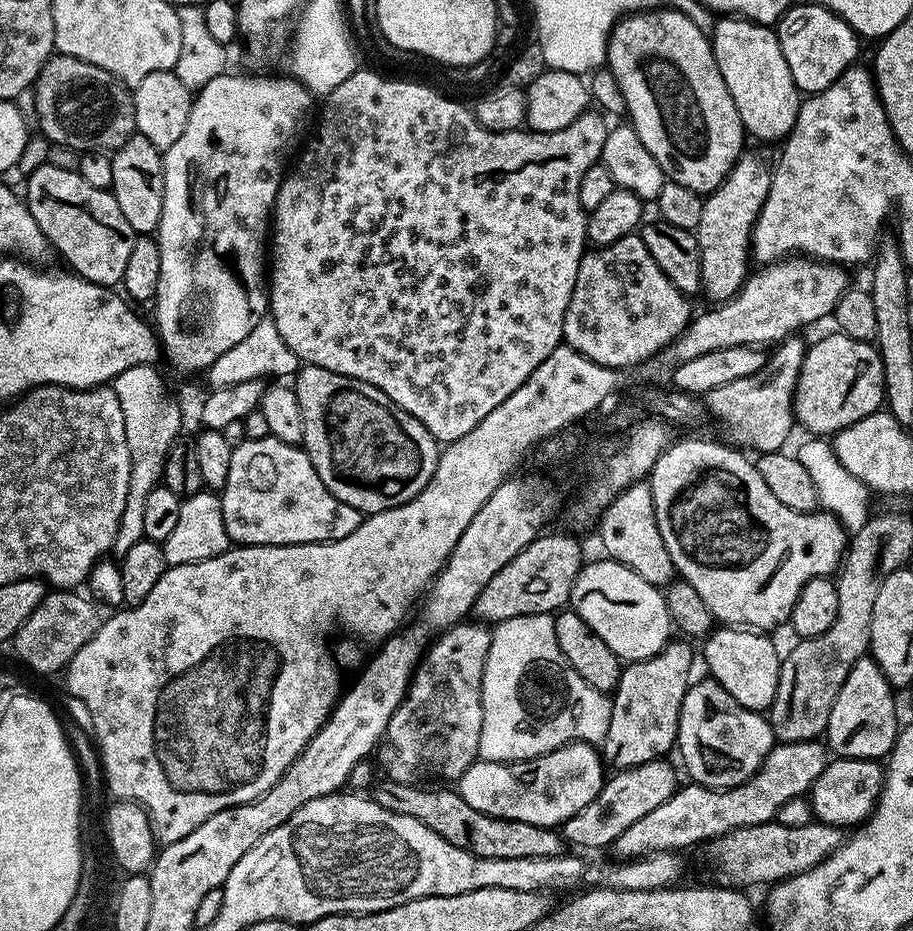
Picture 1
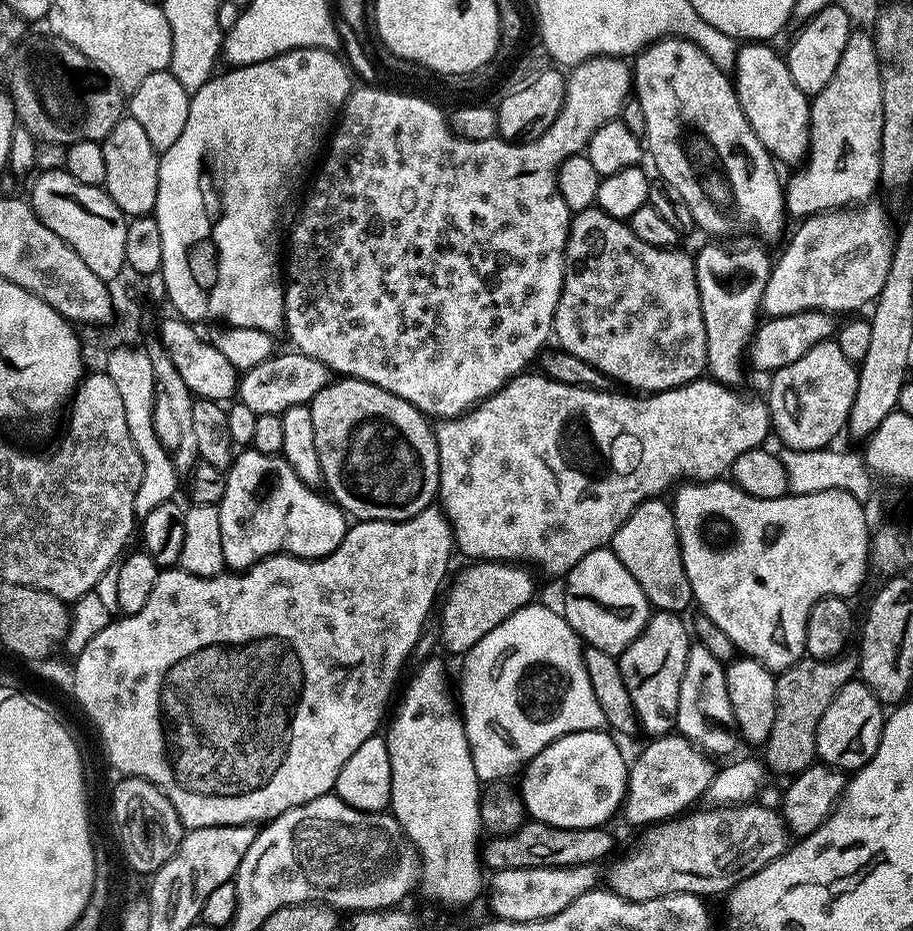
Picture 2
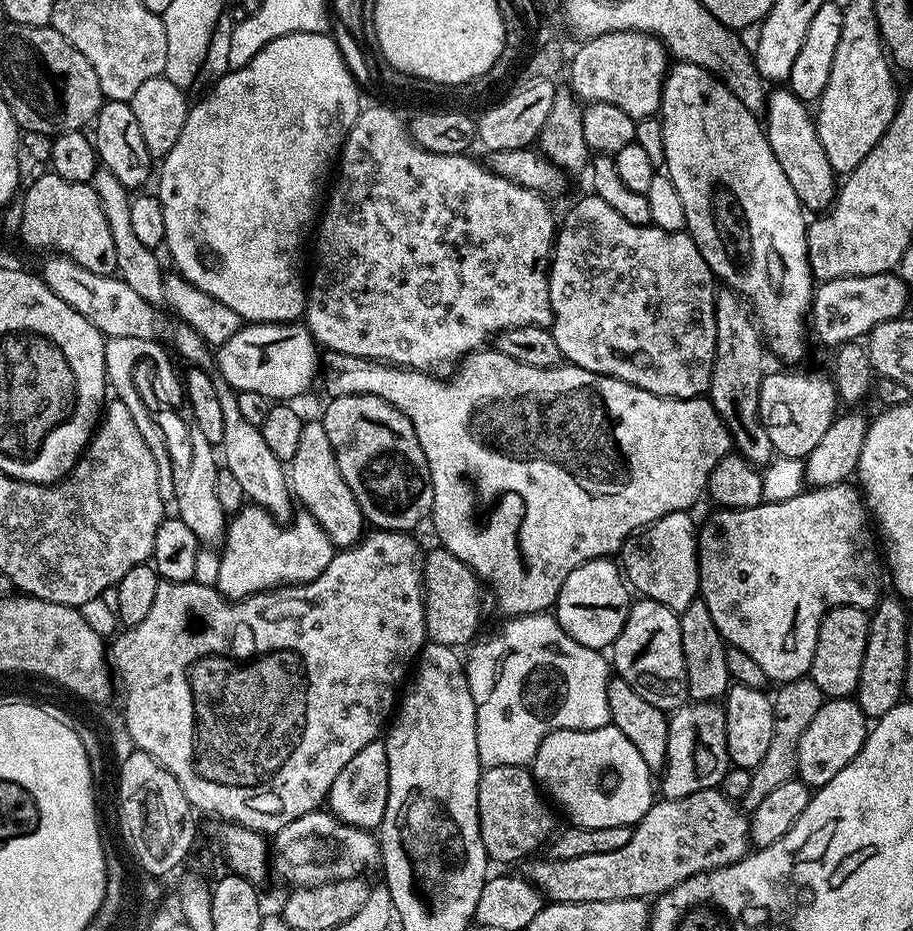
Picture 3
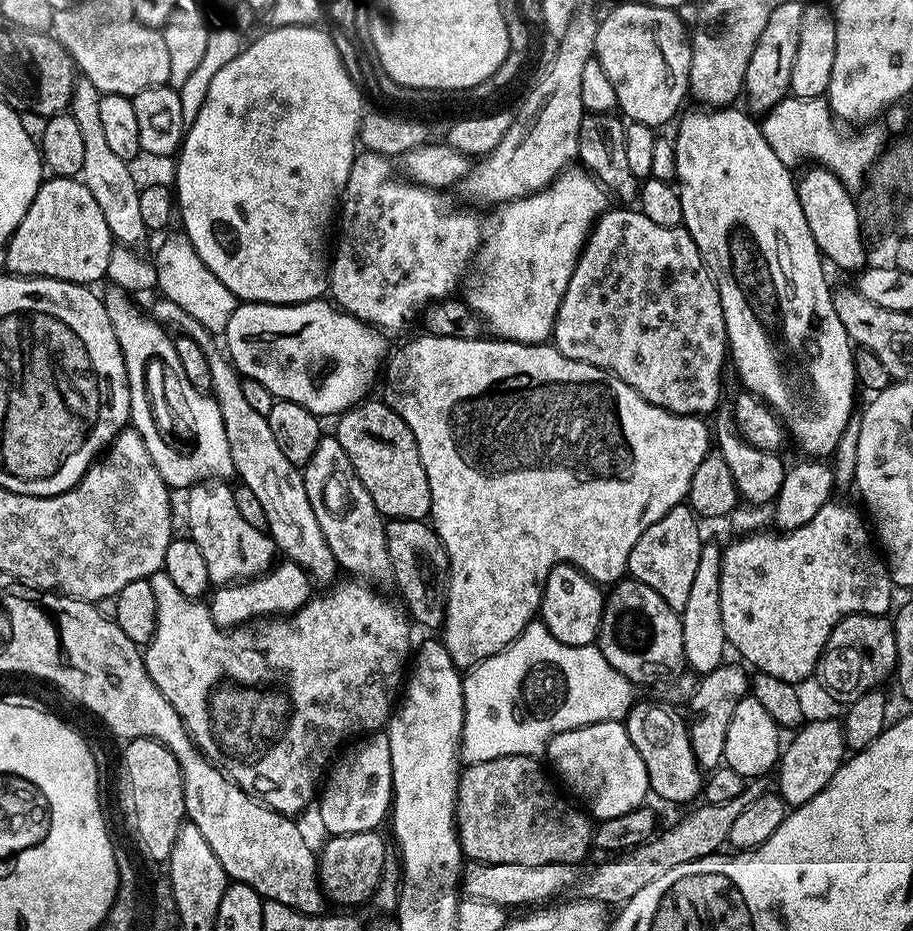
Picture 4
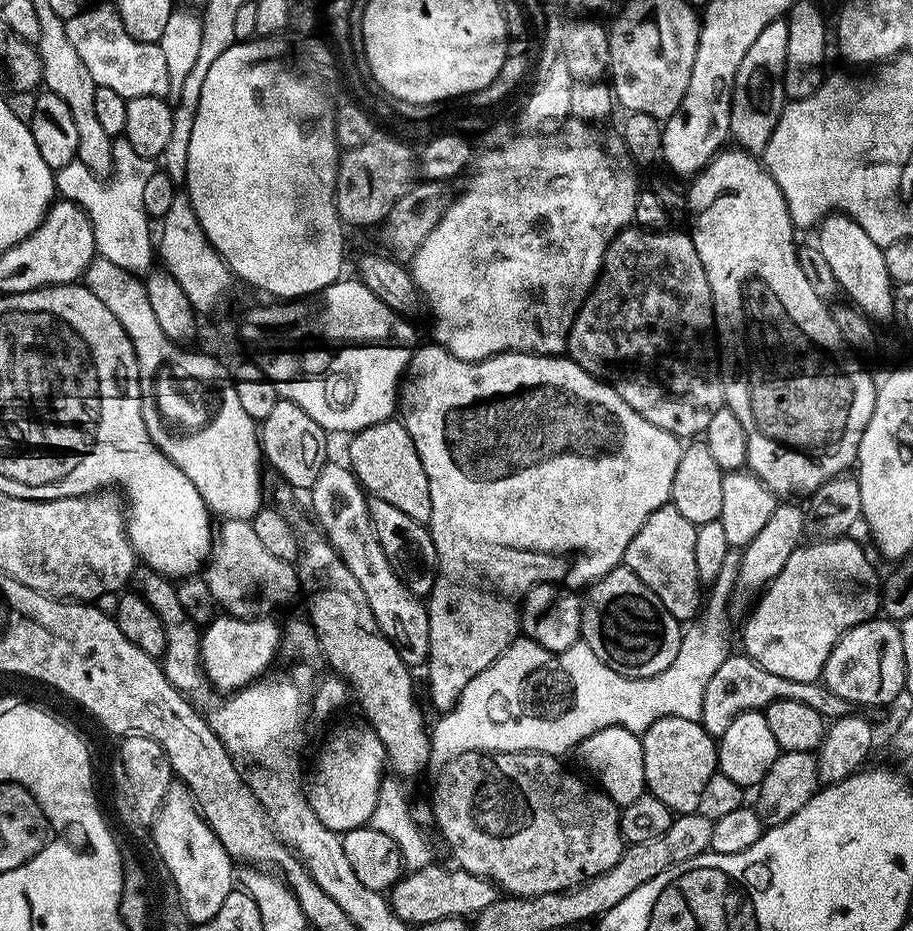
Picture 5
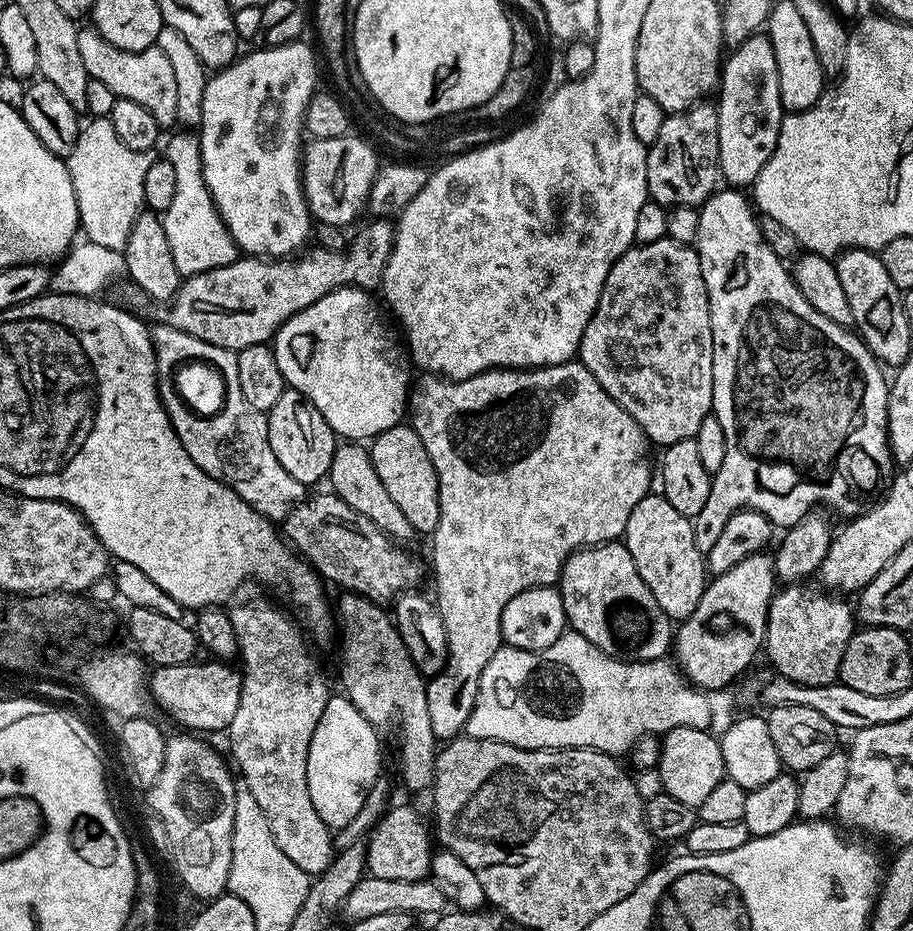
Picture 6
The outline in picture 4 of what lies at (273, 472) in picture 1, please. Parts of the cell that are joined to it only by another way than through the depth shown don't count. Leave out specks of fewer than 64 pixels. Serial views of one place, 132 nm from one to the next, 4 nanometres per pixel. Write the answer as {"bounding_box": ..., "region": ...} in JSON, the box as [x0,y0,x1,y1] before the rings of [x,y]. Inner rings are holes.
{"bounding_box":[210,562,314,630],"region":[[[280,562],[253,580],[217,587],[211,593],[211,596],[213,595],[212,600],[210,599],[212,617],[216,624],[227,630],[261,618],[286,616],[298,611],[312,599],[314,595],[312,587],[314,581],[306,574],[306,570],[302,570],[302,566],[291,562]]]}

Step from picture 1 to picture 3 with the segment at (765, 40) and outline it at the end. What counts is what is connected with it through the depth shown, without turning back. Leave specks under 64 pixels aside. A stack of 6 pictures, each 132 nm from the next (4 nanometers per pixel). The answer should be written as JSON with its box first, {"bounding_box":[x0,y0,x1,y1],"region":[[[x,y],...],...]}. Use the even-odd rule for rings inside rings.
{"bounding_box":[762,87,838,213],"region":[[[777,87],[768,93],[762,127],[768,135],[770,150],[774,150],[774,158],[778,158],[778,166],[782,166],[782,174],[786,174],[790,186],[794,186],[794,194],[798,194],[800,203],[809,213],[827,212],[836,198],[838,176],[830,166],[830,158],[826,158],[826,150],[822,150],[822,138],[818,138],[816,121],[809,105],[787,87]]]}

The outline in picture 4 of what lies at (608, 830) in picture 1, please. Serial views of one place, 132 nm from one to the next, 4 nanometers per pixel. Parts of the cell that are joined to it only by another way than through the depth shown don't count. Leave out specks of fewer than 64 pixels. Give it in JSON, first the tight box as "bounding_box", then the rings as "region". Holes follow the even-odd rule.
{"bounding_box":[688,662,750,769],"region":[[[725,662],[720,667],[703,673],[695,681],[690,693],[692,699],[692,720],[688,724],[688,733],[692,739],[692,746],[696,749],[703,767],[715,769],[724,759],[724,739],[726,730],[730,726],[730,718],[734,714],[734,706],[742,702],[744,696],[750,692],[750,676],[739,668],[739,663]]]}

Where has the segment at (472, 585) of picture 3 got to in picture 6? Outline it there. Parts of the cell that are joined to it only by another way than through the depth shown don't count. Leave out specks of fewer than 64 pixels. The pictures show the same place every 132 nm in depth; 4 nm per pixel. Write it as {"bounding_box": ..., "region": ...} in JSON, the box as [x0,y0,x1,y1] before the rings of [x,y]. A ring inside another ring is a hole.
{"bounding_box":[327,443,418,542],"region":[[[341,443],[330,462],[327,479],[332,480],[331,491],[342,498],[346,506],[354,506],[358,514],[370,518],[370,522],[374,522],[374,526],[378,526],[378,530],[385,532],[390,539],[397,542],[417,539],[418,534],[414,526],[410,526],[406,514],[402,514],[402,510],[398,510],[398,505],[390,499],[390,494],[386,494],[386,486],[382,486],[382,478],[378,478],[378,470],[374,470],[371,451],[363,443]]]}

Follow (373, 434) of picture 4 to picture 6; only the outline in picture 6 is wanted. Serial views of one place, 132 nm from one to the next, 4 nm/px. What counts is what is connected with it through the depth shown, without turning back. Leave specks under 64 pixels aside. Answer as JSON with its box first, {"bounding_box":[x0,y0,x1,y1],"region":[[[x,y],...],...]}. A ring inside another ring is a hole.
{"bounding_box":[370,422,440,534],"region":[[[401,422],[375,436],[370,451],[374,470],[378,470],[378,478],[382,478],[386,494],[390,494],[398,510],[406,514],[410,526],[414,526],[417,534],[430,534],[434,531],[440,517],[440,483],[434,462],[430,462],[430,454],[426,454],[426,446],[422,446],[422,438],[418,438],[411,423]]]}

